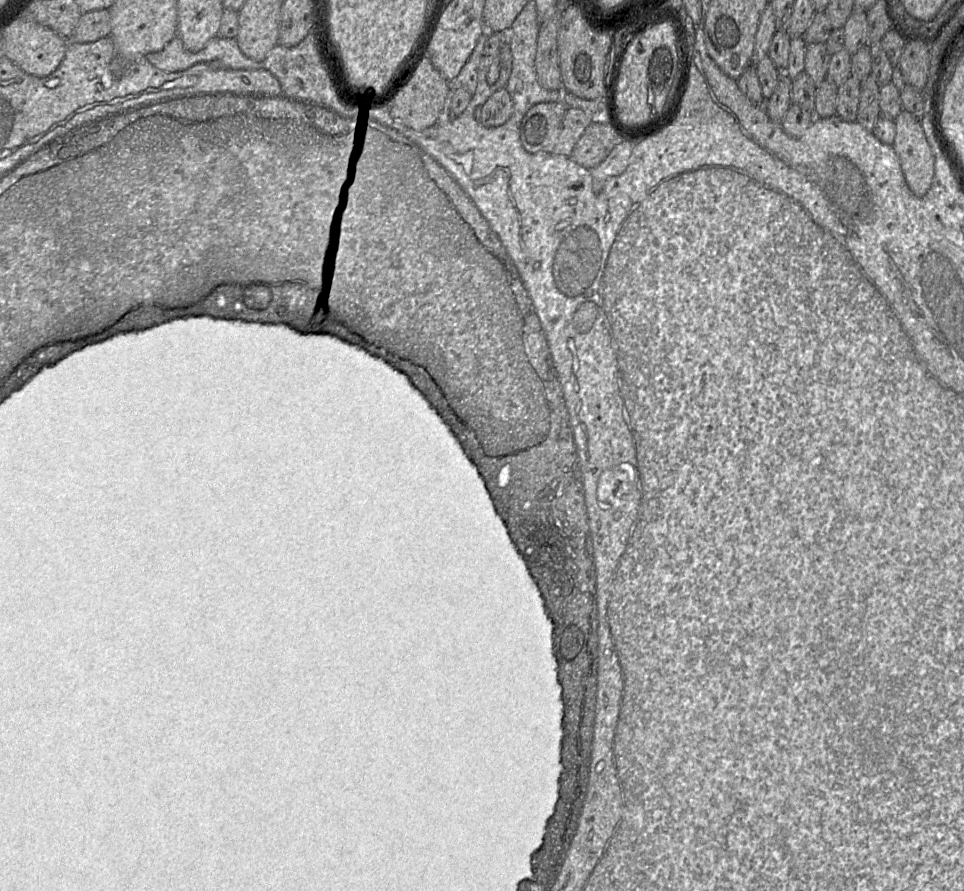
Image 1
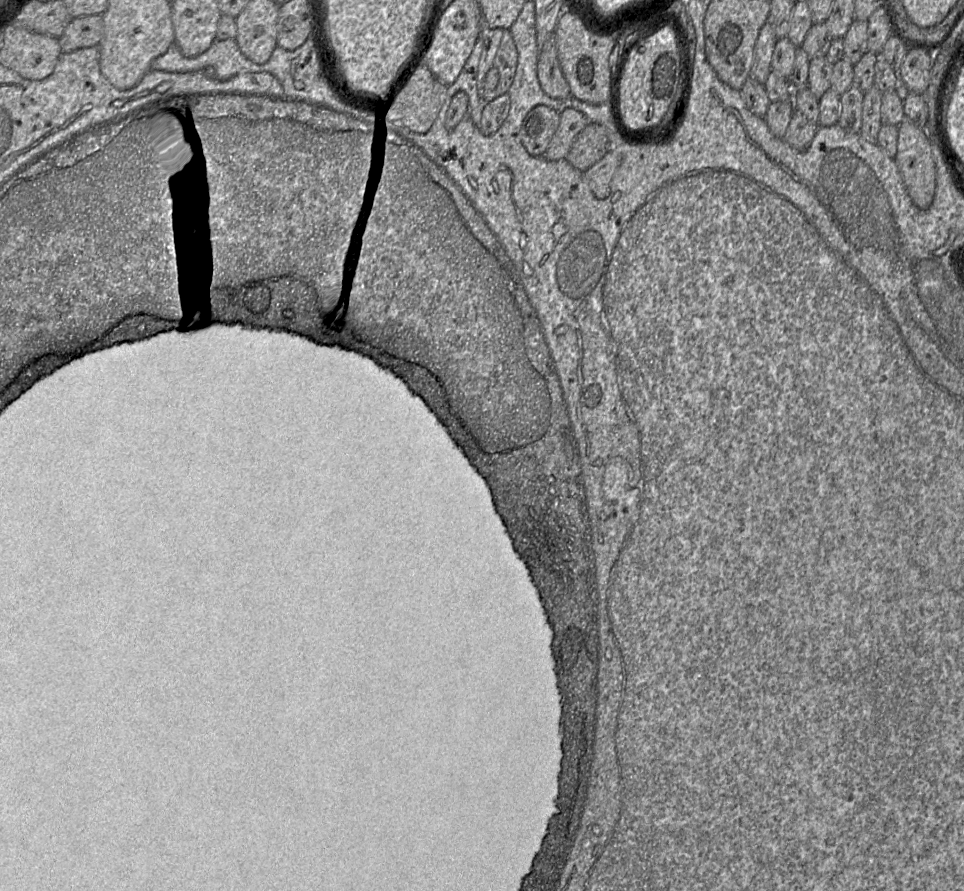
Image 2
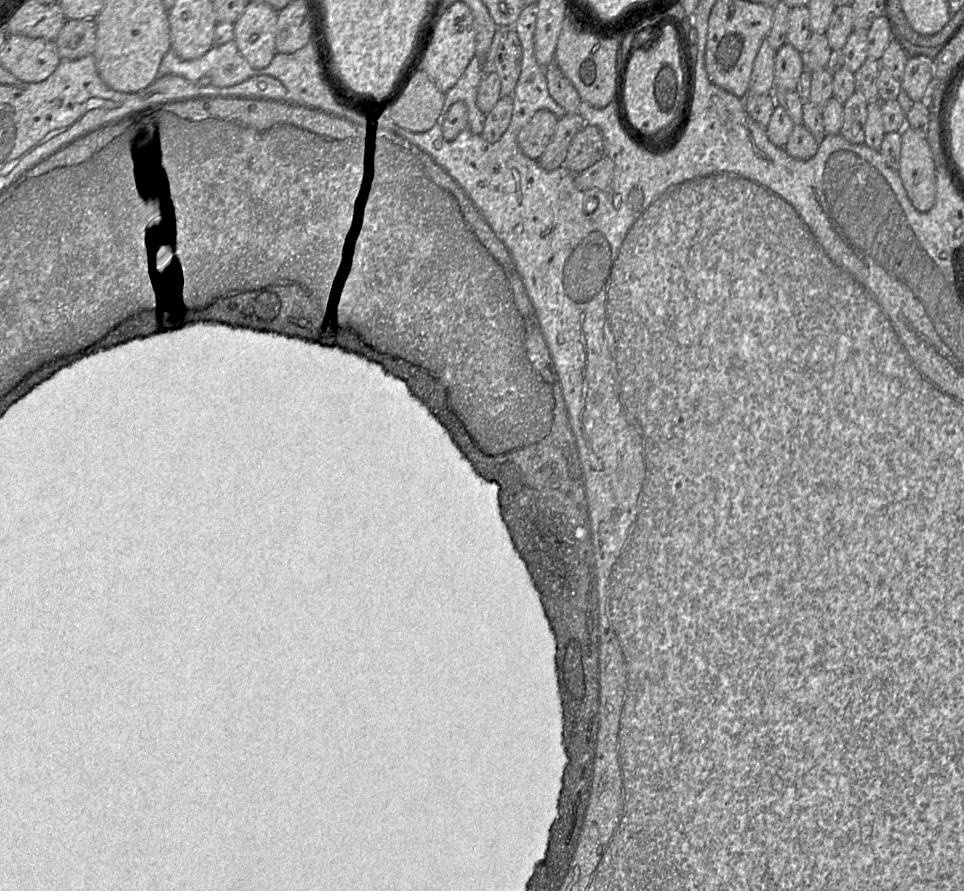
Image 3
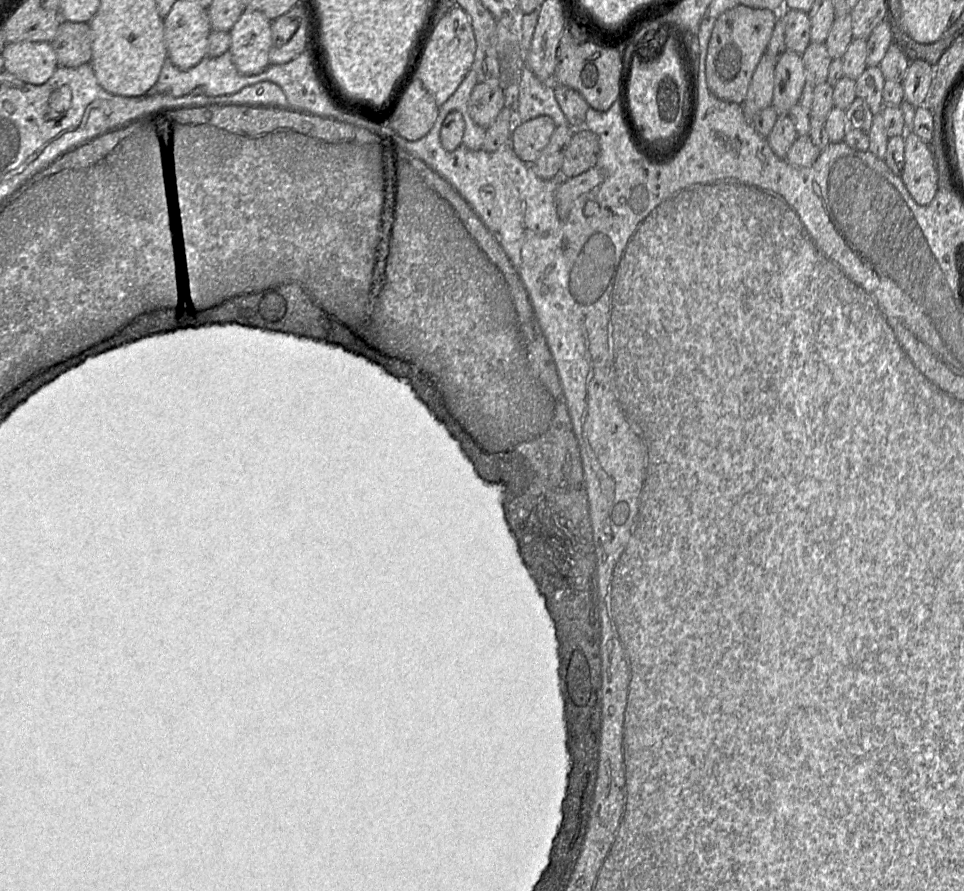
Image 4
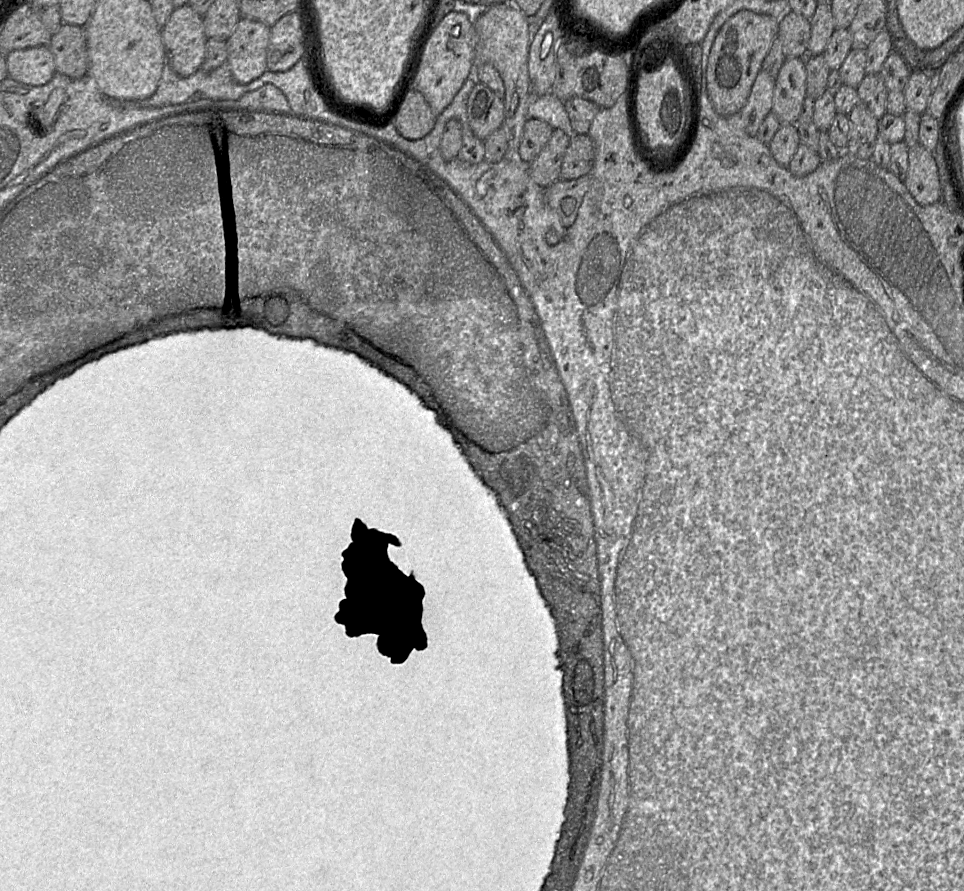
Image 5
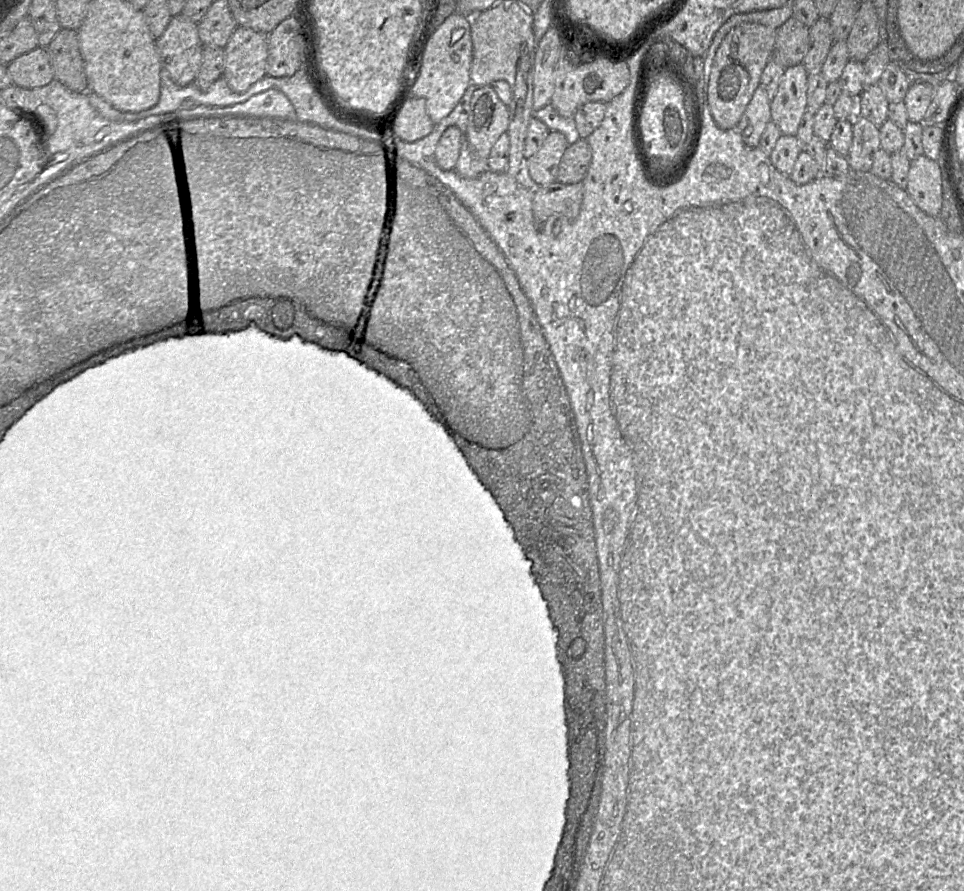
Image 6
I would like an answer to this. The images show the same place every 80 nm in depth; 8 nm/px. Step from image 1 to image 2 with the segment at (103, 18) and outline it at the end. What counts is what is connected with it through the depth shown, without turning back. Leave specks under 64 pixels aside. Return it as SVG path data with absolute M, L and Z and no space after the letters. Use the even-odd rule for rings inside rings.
M102 15L73 18L59 38L62 53L99 46L103 37Z

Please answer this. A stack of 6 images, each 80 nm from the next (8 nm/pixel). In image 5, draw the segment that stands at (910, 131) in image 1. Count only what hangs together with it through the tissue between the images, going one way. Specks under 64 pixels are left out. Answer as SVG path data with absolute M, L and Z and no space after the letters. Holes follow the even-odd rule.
M921 143L908 150L909 168L905 185L920 205L941 200L939 173L933 153Z

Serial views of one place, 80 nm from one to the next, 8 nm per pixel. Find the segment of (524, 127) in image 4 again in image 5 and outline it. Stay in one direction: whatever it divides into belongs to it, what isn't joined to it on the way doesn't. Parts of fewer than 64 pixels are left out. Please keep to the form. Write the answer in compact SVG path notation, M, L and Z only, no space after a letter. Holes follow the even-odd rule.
M527 119L519 145L519 157L525 163L531 163L549 141L553 128L543 120Z

